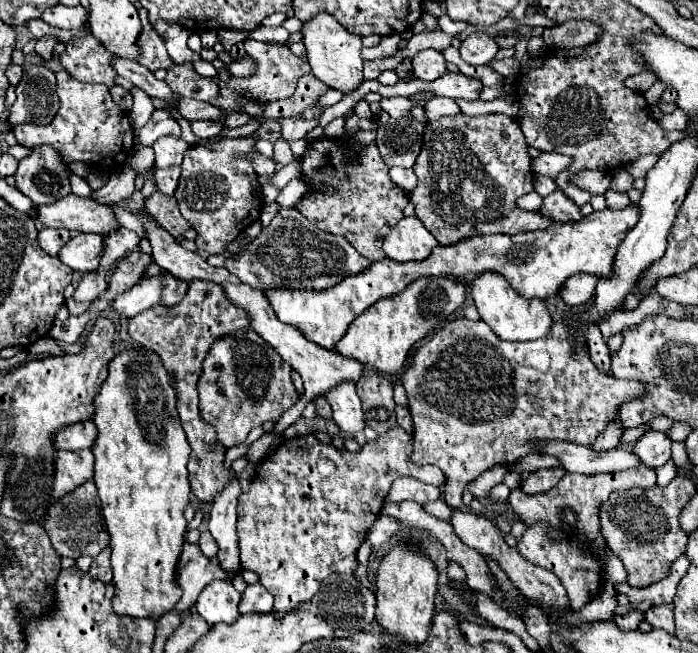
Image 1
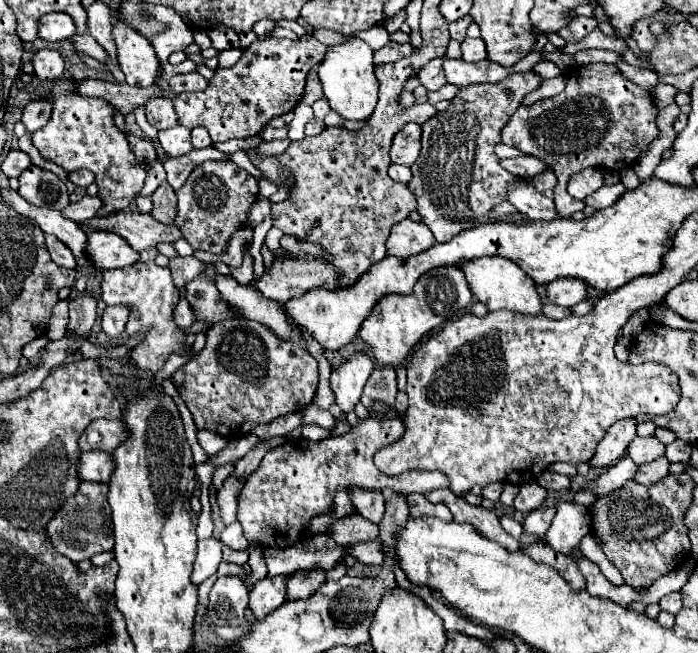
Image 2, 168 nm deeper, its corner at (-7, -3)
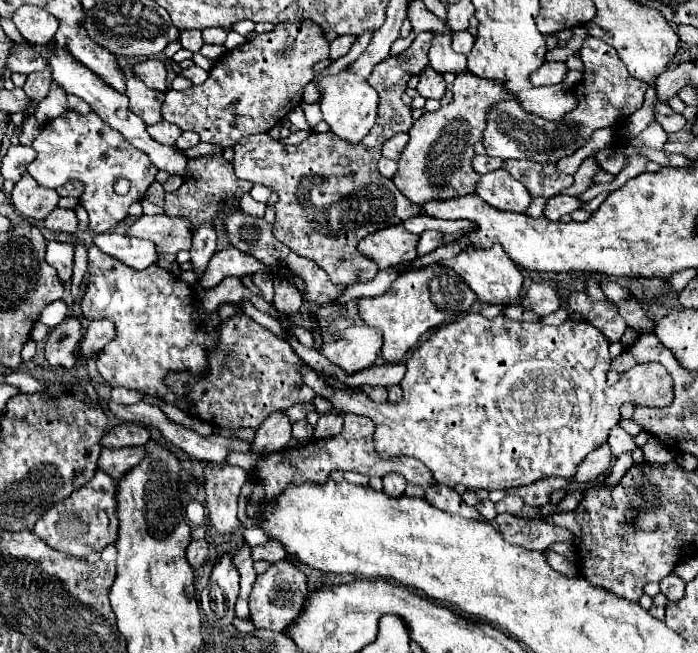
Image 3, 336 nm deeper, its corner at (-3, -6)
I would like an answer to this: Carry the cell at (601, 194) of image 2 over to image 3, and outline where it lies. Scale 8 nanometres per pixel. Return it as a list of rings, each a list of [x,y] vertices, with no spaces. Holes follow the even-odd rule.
[[[559,194],[559,196],[555,196],[555,198],[551,198],[551,200],[547,202],[543,214],[545,214],[549,220],[555,222],[555,220],[559,220],[563,214],[571,214],[571,212],[579,210],[581,206],[583,206],[583,200],[581,200],[581,198]]]

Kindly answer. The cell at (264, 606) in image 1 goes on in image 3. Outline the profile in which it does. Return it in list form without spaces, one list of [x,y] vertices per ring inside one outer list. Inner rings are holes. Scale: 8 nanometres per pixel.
[[[279,560],[271,564],[271,568],[265,574],[259,574],[249,598],[249,610],[251,620],[255,628],[267,628],[281,632],[293,618],[299,616],[303,608],[303,600],[307,594],[307,576],[289,560]]]

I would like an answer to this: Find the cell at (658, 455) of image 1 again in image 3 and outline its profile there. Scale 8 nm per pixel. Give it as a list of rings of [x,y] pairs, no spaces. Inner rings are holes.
[[[615,426],[615,430],[611,430],[609,434],[609,446],[613,456],[621,456],[621,454],[633,454],[637,450],[637,444],[633,442],[633,436],[629,436],[621,426]]]

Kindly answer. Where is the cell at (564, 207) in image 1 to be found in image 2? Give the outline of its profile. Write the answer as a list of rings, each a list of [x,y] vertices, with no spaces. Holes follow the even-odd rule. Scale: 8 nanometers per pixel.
[[[527,179],[507,185],[507,201],[529,219],[547,219],[547,221],[559,219],[559,215],[553,207],[553,199],[549,199],[543,193],[529,187]]]

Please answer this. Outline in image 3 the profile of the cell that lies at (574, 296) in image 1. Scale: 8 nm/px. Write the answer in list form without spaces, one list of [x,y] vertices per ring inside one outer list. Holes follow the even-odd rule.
[[[539,282],[539,284],[531,284],[531,288],[529,288],[527,296],[521,300],[521,304],[525,308],[531,308],[533,312],[537,312],[539,316],[547,316],[561,308],[561,296],[559,296],[557,288]]]

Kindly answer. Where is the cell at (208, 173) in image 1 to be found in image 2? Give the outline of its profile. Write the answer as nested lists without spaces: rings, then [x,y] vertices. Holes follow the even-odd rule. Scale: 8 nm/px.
[[[203,161],[177,191],[177,199],[175,225],[183,231],[187,243],[193,249],[219,255],[225,251],[229,237],[245,227],[247,211],[257,199],[257,179],[239,165],[231,165],[231,161]]]

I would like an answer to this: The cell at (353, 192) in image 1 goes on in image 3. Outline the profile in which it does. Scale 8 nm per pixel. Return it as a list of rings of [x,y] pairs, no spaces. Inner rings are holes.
[[[421,32],[403,54],[379,62],[369,74],[367,82],[379,94],[379,112],[375,126],[359,144],[341,140],[331,132],[311,132],[309,138],[297,146],[283,146],[269,138],[269,134],[247,136],[233,146],[235,176],[253,184],[263,184],[279,196],[279,204],[275,204],[273,236],[295,254],[321,266],[337,286],[347,288],[377,276],[377,262],[365,258],[357,250],[361,238],[381,228],[401,224],[421,212],[419,206],[411,204],[397,190],[393,180],[379,174],[377,162],[381,158],[383,142],[393,134],[409,132],[413,126],[411,108],[403,104],[401,97],[409,78],[429,64],[427,54],[431,42],[433,32]]]

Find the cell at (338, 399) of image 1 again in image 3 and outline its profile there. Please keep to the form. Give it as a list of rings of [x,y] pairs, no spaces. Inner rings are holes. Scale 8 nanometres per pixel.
[[[349,326],[337,342],[325,344],[321,352],[347,374],[355,374],[373,366],[381,342],[379,330],[371,330],[371,326]]]

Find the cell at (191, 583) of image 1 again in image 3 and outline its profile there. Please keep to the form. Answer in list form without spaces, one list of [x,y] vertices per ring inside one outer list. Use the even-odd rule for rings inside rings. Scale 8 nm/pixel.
[[[193,540],[187,548],[187,560],[191,564],[193,570],[201,568],[209,558],[209,548],[207,548],[207,542],[205,540]]]

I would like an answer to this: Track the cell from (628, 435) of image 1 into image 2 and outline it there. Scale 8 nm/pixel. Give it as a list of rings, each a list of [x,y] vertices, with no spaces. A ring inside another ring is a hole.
[[[619,421],[611,429],[607,429],[607,435],[601,439],[599,447],[595,449],[595,455],[589,461],[589,467],[593,469],[607,469],[613,463],[617,463],[631,439],[635,439],[635,423],[633,421]]]

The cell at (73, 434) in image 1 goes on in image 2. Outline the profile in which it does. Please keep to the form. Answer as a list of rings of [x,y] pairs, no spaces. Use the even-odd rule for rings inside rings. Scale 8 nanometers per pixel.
[[[97,419],[93,421],[81,435],[79,447],[83,451],[91,449],[103,449],[103,451],[115,451],[123,439],[127,439],[129,431],[123,423],[123,419]]]

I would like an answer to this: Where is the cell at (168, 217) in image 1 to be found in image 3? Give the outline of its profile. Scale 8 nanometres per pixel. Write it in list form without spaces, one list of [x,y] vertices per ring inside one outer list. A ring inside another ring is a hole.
[[[153,182],[151,186],[149,186],[149,190],[147,190],[147,200],[149,202],[153,202],[153,204],[157,204],[157,206],[163,206],[165,204],[165,190],[163,190],[163,186],[159,184],[159,182]]]

